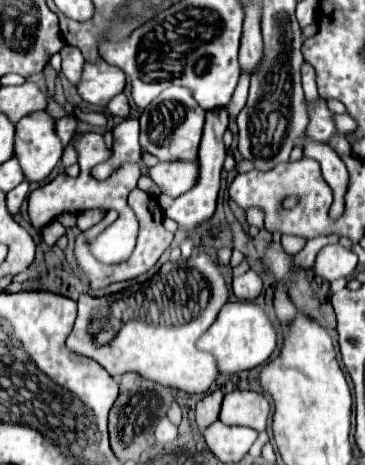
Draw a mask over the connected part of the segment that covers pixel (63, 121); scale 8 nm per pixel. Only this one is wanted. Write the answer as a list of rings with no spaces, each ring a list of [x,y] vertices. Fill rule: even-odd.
[[[73,117],[55,119],[55,133],[63,145],[67,145],[71,141],[71,137],[75,133],[75,125],[77,125],[77,121]]]

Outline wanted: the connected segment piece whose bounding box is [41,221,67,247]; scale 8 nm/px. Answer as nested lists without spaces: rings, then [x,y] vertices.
[[[53,221],[53,223],[49,223],[47,227],[43,227],[41,235],[43,235],[43,241],[53,247],[53,245],[57,243],[57,239],[59,239],[61,235],[65,235],[65,231],[67,231],[67,229],[65,229],[59,221]]]

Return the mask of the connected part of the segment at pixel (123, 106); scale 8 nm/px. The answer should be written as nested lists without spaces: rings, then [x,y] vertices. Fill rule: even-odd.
[[[121,93],[117,97],[113,97],[107,105],[107,109],[111,111],[111,115],[117,115],[117,117],[123,117],[127,119],[129,117],[129,103],[127,103],[127,97]]]

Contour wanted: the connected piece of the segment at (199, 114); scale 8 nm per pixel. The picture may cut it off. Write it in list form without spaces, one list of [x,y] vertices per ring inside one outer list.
[[[169,87],[165,89],[157,99],[145,107],[145,111],[139,117],[141,121],[141,147],[143,151],[149,151],[159,157],[159,161],[169,159],[185,159],[193,161],[197,159],[197,149],[203,133],[205,123],[205,111],[197,105],[191,91],[187,87]]]

